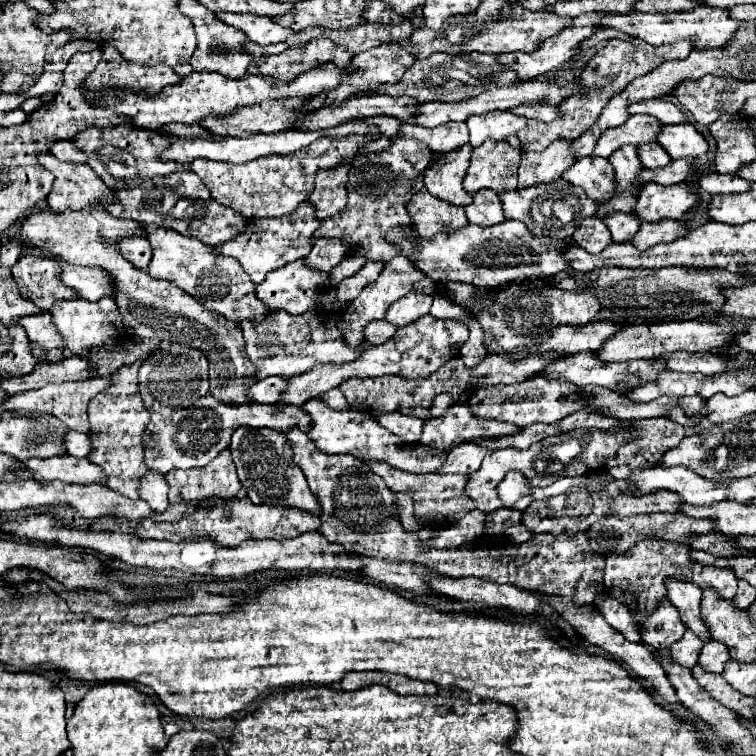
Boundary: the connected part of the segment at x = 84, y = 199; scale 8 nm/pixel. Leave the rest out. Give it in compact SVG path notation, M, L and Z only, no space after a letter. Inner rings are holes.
M41 153L39 159L45 159L45 169L49 169L55 175L53 189L47 195L49 207L53 211L83 209L87 205L97 205L101 197L113 199L111 189L89 165L65 163L55 159L51 153Z

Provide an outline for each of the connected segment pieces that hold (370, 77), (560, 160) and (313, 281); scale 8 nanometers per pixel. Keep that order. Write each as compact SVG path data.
M383 43L371 51L359 53L351 61L351 73L341 81L357 91L369 91L379 83L395 83L399 75L415 61L399 43Z
M557 139L547 147L547 151L541 153L525 151L519 165L519 187L555 181L573 163L575 153L571 149L571 139Z
M299 259L295 263L287 263L287 267L271 271L267 279L257 285L255 293L269 311L285 309L291 315L299 315L315 307L315 299L319 297L315 287L317 283L321 283L321 277L313 277L309 267L305 267L305 263Z

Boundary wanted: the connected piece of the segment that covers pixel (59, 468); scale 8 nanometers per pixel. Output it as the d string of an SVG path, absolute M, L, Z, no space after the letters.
M57 455L49 459L33 457L19 465L29 469L33 473L33 479L41 485L49 485L51 481L91 485L91 483L103 483L105 479L103 469L99 465L93 465L89 459L77 459L69 455Z

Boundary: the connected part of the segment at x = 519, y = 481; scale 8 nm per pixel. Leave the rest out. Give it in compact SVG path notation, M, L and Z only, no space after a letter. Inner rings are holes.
M511 471L511 475L507 475L499 485L499 497L503 499L505 507L513 507L515 501L519 501L523 495L529 493L531 493L531 483L527 483L527 479L523 479L523 475L519 475L517 471Z

